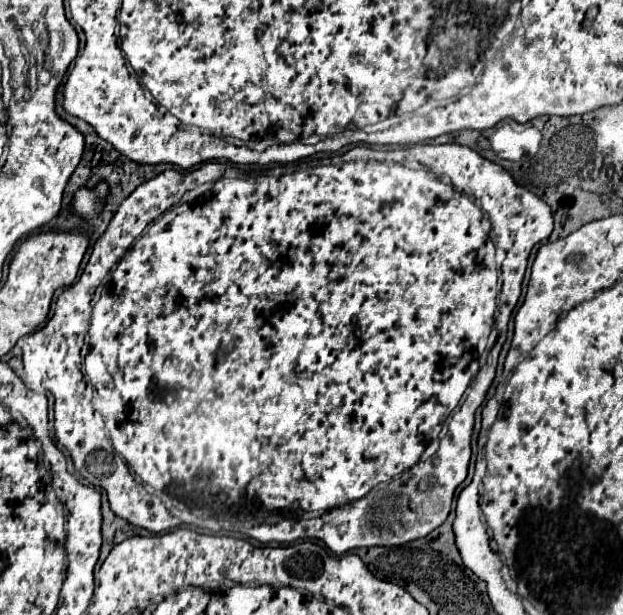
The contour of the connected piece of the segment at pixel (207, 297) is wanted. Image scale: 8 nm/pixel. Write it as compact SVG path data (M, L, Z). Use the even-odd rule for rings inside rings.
M417 144L417 146L411 146L411 148L397 148L397 150L371 150L371 148L359 148L359 150L357 150L357 152L355 152L355 148L353 148L353 150L351 150L351 152L347 152L347 154L345 154L345 158L347 158L347 160L345 160L345 162L339 162L339 164L327 164L327 166L315 166L315 168L307 168L307 170L299 170L299 172L293 172L293 174L283 174L283 176L279 176L279 178L275 178L275 176L255 176L255 178L221 178L221 176L223 176L223 164L217 164L217 162L209 162L209 164L203 164L203 166L199 166L199 168L195 168L195 170L187 170L187 172L179 172L179 170L173 170L173 168L171 168L171 170L165 170L165 172L161 172L161 174L159 174L159 176L155 176L155 178L153 178L153 180L147 180L147 182L145 182L145 184L141 184L141 186L139 186L139 188L135 188L135 192L133 192L133 194L131 194L131 196L129 196L129 198L127 198L127 200L125 200L125 202L123 202L123 204L121 204L121 206L119 206L119 210L117 210L117 214L115 214L115 216L113 216L113 220L111 220L111 224L109 224L109 228L107 228L107 232L105 232L105 234L103 234L103 236L101 236L101 238L99 238L99 240L97 240L97 242L95 242L95 246L93 246L93 252L91 252L91 258L89 258L89 262L87 262L87 266L85 266L85 270L83 270L83 272L81 272L81 276L79 276L79 278L77 278L77 280L75 280L75 282L73 282L73 284L71 284L71 286L69 286L69 288L65 288L65 292L61 292L61 294L59 294L59 298L57 298L57 302L55 302L55 312L53 312L53 316L51 316L51 320L47 320L47 324L45 324L45 326L43 326L43 328L41 328L41 330L37 330L37 332L33 332L33 334L31 334L31 336L25 336L25 340L23 340L23 364L25 364L25 376L23 376L23 380L25 380L25 384L27 384L27 388L31 388L31 390L41 390L41 386L43 386L43 388L45 388L45 390L49 390L49 392L51 392L51 394L53 394L53 396L55 396L55 432L57 432L57 440L59 440L59 442L61 442L61 444L63 444L63 446L65 446L65 448L67 448L67 450L69 450L69 454L71 454L71 458L73 458L73 464L75 464L75 470L77 470L77 472L79 472L79 476L81 476L81 478L85 478L85 480L87 480L87 482L89 482L89 484L93 484L93 486L99 486L99 488L103 488L103 490L105 490L105 492L107 492L107 496L109 496L109 506L111 506L111 510L113 510L113 512L115 512L115 514L117 514L117 516L121 516L121 518L125 518L125 520L127 520L127 522L131 522L131 524L135 524L135 526L141 526L141 528L145 528L145 530L149 530L149 532L150 532L150 535L149 535L149 536L152 536L152 535L156 535L156 534L159 534L159 533L165 533L165 532L169 532L169 531L171 531L171 530L173 530L173 529L175 529L175 528L177 528L177 527L180 527L180 526L184 526L184 527L186 527L186 528L187 528L187 525L186 525L186 526L185 526L185 525L184 525L184 523L187 523L187 524L189 524L189 529L193 529L193 530L195 530L195 531L196 531L196 532L198 532L198 533L204 533L204 534L213 534L213 535L215 535L215 536L222 536L222 535L223 535L223 534L222 534L222 532L221 532L221 533L213 533L213 532L218 532L218 531L220 531L220 530L221 530L221 529L222 529L222 528L227 528L227 530L237 530L237 531L239 531L239 532L243 532L243 534L247 534L247 536L249 536L249 538L255 538L255 540L259 540L259 542L263 542L263 544L269 544L269 542L295 542L295 540L299 540L299 538L317 538L317 540L323 540L323 542L325 542L325 546L327 546L327 548L331 548L331 550L333 550L333 552L335 552L335 554L343 554L343 552L347 552L347 550L353 550L353 548L371 548L371 546L401 546L401 544L405 544L405 542L411 542L411 540L417 540L417 538L425 538L425 536L427 536L427 534L429 534L429 532L433 532L433 530L435 530L435 528L437 528L437 526L439 526L439 524L441 524L441 522L443 522L443 520L445 520L445 518L447 518L447 516L449 516L449 510L451 510L451 502L453 502L453 494L455 494L455 490L457 490L457 486L459 486L459 484L461 484L461 482L463 482L463 480L465 480L465 476L467 476L467 466L469 466L469 458L471 458L471 432L473 432L473 420L475 420L475 410L477 410L477 408L479 408L479 406L481 406L481 402L483 402L483 400L485 400L485 394L487 394L487 390L489 390L489 386L491 386L491 382L493 382L493 380L494 380L494 378L495 378L495 366L497 366L497 361L498 361L498 357L499 357L499 354L500 354L500 352L501 352L501 349L502 349L502 346L503 346L503 336L505 336L505 332L507 332L507 322L509 322L509 316L511 316L511 312L513 312L513 308L515 308L515 304L517 304L517 300L519 300L519 296L521 296L521 282L523 282L523 276L525 276L525 268L527 268L527 258L529 258L529 252L531 252L531 248L533 248L533 246L535 246L535 244L537 244L537 242L543 242L543 240L547 240L547 238L549 238L549 234L551 234L551 230L553 230L553 214L551 214L551 208L549 208L549 204L547 204L547 202L543 202L543 200L541 200L541 198L539 198L539 196L535 196L535 194L533 194L533 192L531 192L531 190L527 190L527 188L523 188L523 186L519 186L519 184L517 184L517 182L515 182L515 180L513 180L513 176L511 176L511 174L509 174L509 172L507 172L507 170L505 170L505 168L501 168L501 166L497 166L497 164L493 164L493 162L489 162L489 160L485 160L485 158L483 158L483 156L479 156L479 154L477 154L477 152L473 152L473 150L471 150L471 148L467 148L467 146L461 146L461 144L439 144L439 146L433 146L433 144ZM389 160L417 160L417 164L419 164L419 166L421 166L421 168L419 168L419 170L415 170L415 168L405 168L405 166L411 166L411 164L409 164L409 162L401 162L401 164L399 164L399 162L389 162ZM491 230L493 230L493 232L495 232L495 240L497 240L497 242L499 242L499 244L501 244L501 248L505 248L505 252L507 252L507 258L505 258L505 260L503 260L503 266L501 266L501 272L503 272L503 288L501 288L501 294L499 294L499 312L497 312L497 330L499 330L499 334L501 334L501 338L499 338L499 340L497 340L497 342L495 342L495 345L494 345L494 346L493 346L493 347L492 347L492 348L491 348L491 349L490 349L490 351L489 351L489 362L487 362L487 364L485 364L485 366L483 366L483 368L481 368L481 370L479 370L479 369L480 369L480 365L481 365L481 364L480 364L480 361L479 361L479 356L481 356L481 355L482 355L482 354L483 354L483 353L484 353L484 351L485 351L485 344L487 344L487 336L489 336L489 332L491 332L491 331L492 331L492 329L493 329L493 314L495 314L495 306L497 306L497 304L495 304L495 298L497 298L497 276L499 276L499 270L497 270L497 264L495 264L495 244L494 244L494 243L493 243L493 241L492 241L492 239L491 239L491 237L490 237L490 232L491 232ZM107 274L109 274L109 276L111 276L111 280L109 280L109 282L107 282L107 284L105 284L105 286L103 286L103 294L101 294L101 298L99 298L99 300L97 300L97 302L95 302L95 306L92 306L92 303L91 303L91 300L93 300L93 297L94 297L94 294L95 294L95 288L97 288L97 286L99 286L99 284L101 284L101 280L103 280L103 278L105 278L105 276L107 276ZM463 394L465 394L465 400L463 400L463 404L461 404L461 408L459 408L459 412L455 412L455 414L453 414L453 417L452 417L452 419L451 419L451 422L449 422L449 426L447 426L447 434L445 434L445 436L443 436L443 438L441 438L441 444L439 444L439 450L437 450L437 452L435 452L435 454L433 454L433 456L431 456L431 458L427 458L427 460L419 460L419 458L421 458L421 454L423 454L423 452L425 452L425 448L427 448L427 446L429 446L429 442L431 442L431 440L435 440L435 438L437 438L437 436L439 436L439 432L441 432L441 428L443 428L443 424L445 424L445 420L447 420L447 418L449 418L449 414L451 414L451 412L453 412L453 410L455 410L455 406L457 406L457 404L459 404L459 400L461 400L461 396L463 396ZM217 450L221 450L221 454L223 454L223 458L221 458L221 460L215 460L215 452L217 452ZM153 454L157 454L157 456L161 456L161 458L157 458L157 460L161 460L161 462L155 462L155 460L153 460ZM177 488L183 488L183 490L185 490L185 488L187 488L187 490L185 490L185 492L189 492L189 500L183 500L183 499L180 499L180 498L177 498L177 496L185 496L185 492L175 492L175 490L177 490Z

